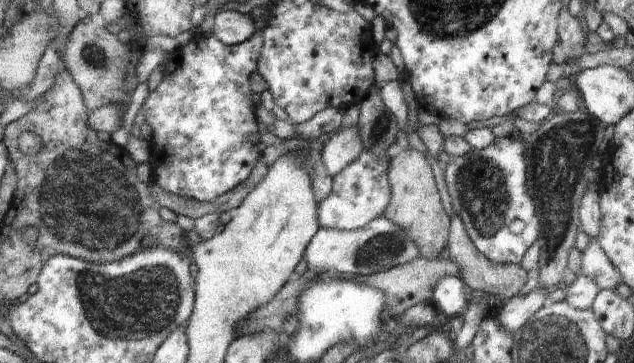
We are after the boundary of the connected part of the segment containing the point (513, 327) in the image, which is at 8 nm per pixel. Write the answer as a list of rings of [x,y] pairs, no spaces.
[[[540,289],[524,296],[516,295],[505,301],[504,307],[496,313],[495,318],[499,319],[506,331],[511,333],[517,331],[528,322],[528,319],[534,317],[534,313],[539,311],[545,302],[549,301],[549,293],[546,289]]]

